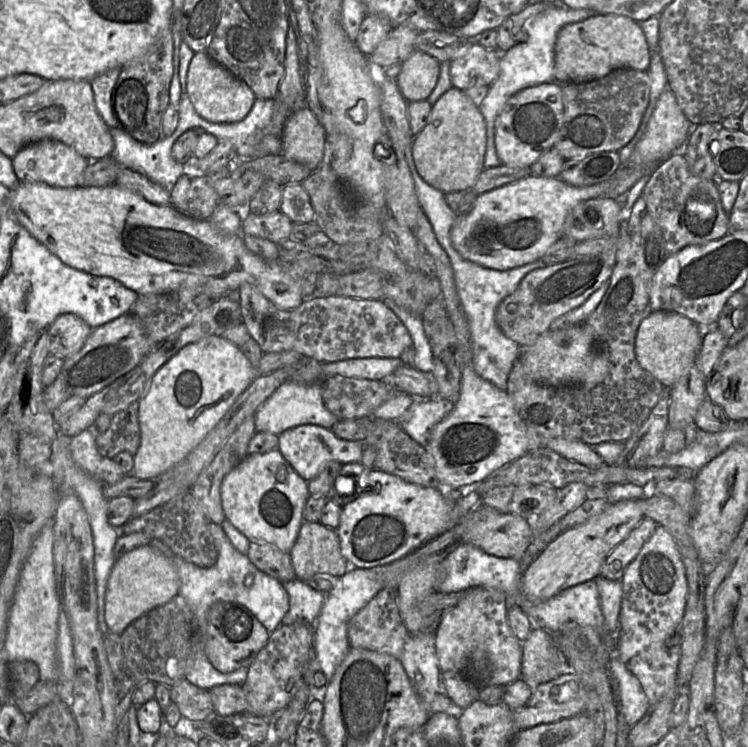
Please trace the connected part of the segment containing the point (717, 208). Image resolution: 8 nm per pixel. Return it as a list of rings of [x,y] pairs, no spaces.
[[[675,152],[655,167],[642,195],[646,200],[647,213],[662,231],[667,257],[688,245],[706,244],[731,232],[717,182],[694,175],[683,152]]]

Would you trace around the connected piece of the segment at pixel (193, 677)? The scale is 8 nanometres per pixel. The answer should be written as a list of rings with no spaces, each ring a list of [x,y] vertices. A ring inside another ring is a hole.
[[[201,632],[201,654],[190,654],[186,661],[185,679],[191,684],[202,688],[211,689],[212,687],[223,684],[242,685],[248,673],[248,667],[242,667],[229,673],[221,673],[213,667],[205,655],[205,643]]]

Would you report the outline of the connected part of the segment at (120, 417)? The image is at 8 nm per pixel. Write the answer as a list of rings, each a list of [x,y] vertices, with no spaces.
[[[139,401],[112,416],[108,430],[97,434],[98,452],[105,458],[114,458],[119,452],[126,451],[133,456],[139,449],[141,431],[139,425]]]

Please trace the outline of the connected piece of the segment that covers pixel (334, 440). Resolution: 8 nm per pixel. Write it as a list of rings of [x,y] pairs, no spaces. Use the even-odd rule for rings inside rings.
[[[314,424],[290,428],[279,434],[278,440],[277,449],[307,482],[314,479],[330,461],[337,461],[341,464],[360,462],[364,450],[362,441],[342,440],[332,430]]]

